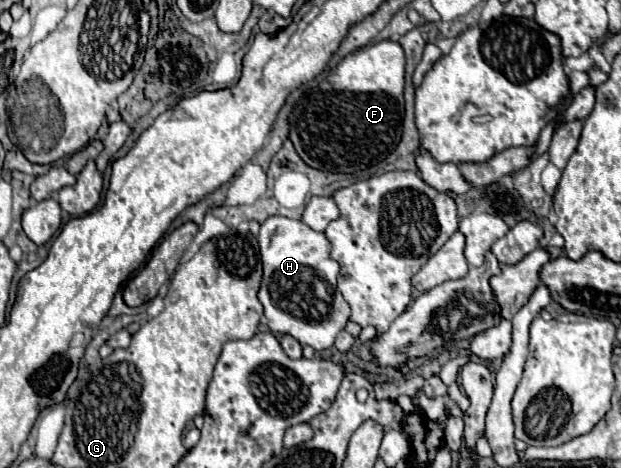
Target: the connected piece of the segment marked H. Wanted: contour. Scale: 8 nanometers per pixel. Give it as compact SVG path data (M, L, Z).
M271 216L261 224L257 240L263 262L259 300L271 332L291 334L297 342L309 344L315 350L331 348L335 336L349 320L349 304L337 290L339 264L329 256L327 236L311 230L301 220Z

